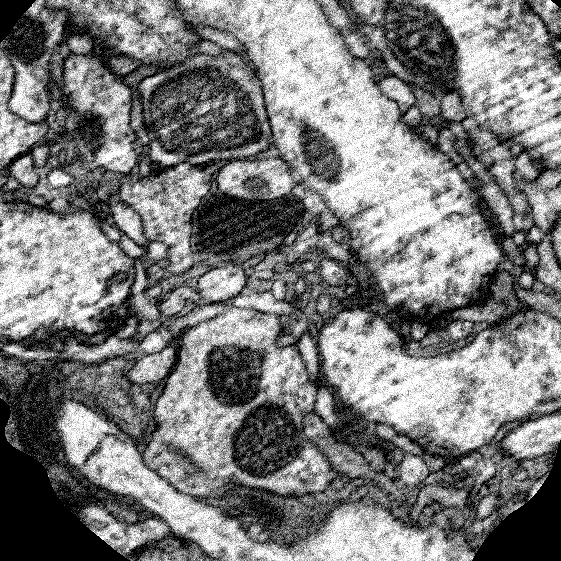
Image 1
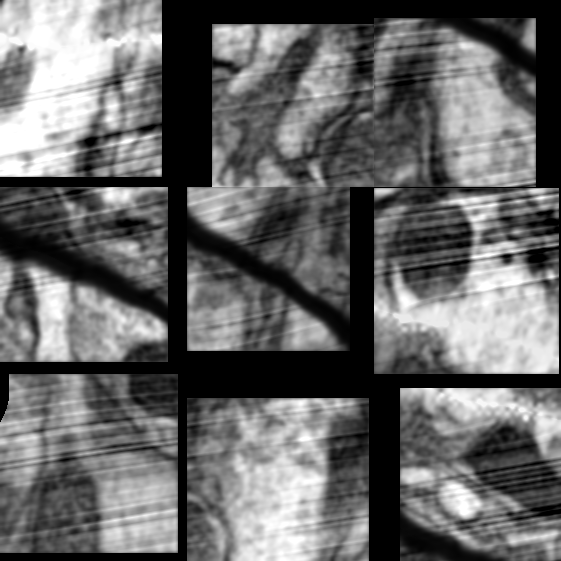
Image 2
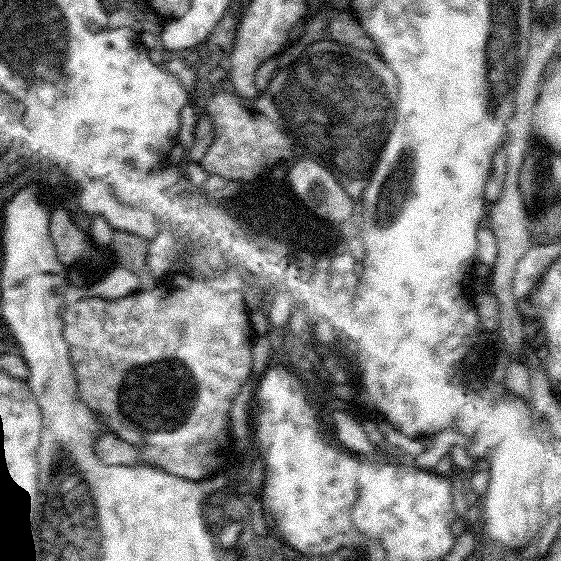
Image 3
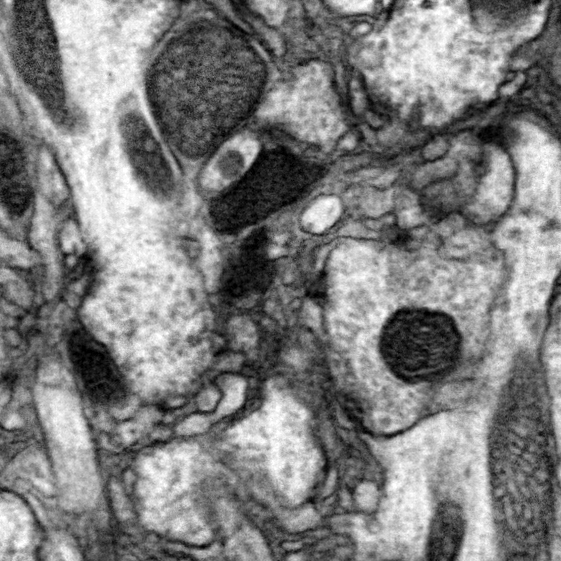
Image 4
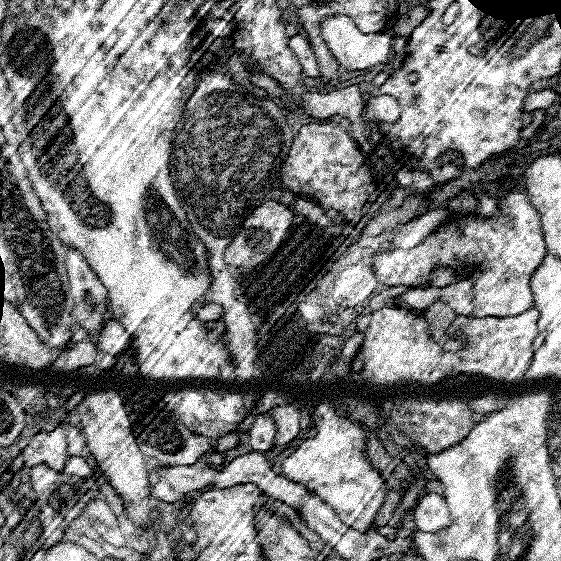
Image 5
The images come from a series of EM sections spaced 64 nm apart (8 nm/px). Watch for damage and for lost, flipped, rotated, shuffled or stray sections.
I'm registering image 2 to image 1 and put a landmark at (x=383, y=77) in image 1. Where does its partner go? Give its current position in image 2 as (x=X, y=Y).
(x=113, y=80)

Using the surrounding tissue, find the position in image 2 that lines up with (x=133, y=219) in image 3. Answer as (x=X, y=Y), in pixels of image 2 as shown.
(x=120, y=246)

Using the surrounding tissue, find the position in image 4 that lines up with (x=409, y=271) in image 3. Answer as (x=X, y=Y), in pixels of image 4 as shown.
(x=147, y=253)

